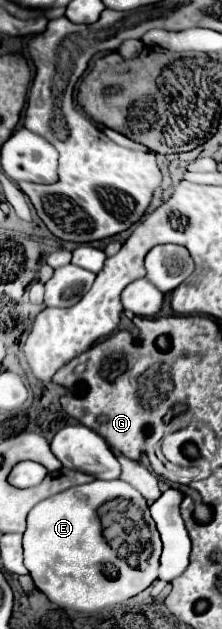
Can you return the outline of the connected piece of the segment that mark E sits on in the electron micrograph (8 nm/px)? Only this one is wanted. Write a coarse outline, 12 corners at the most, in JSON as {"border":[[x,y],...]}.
{"border":[[120,479],[70,487],[28,513],[24,565],[58,607],[102,611],[158,577],[132,569],[96,509],[144,497]]}

